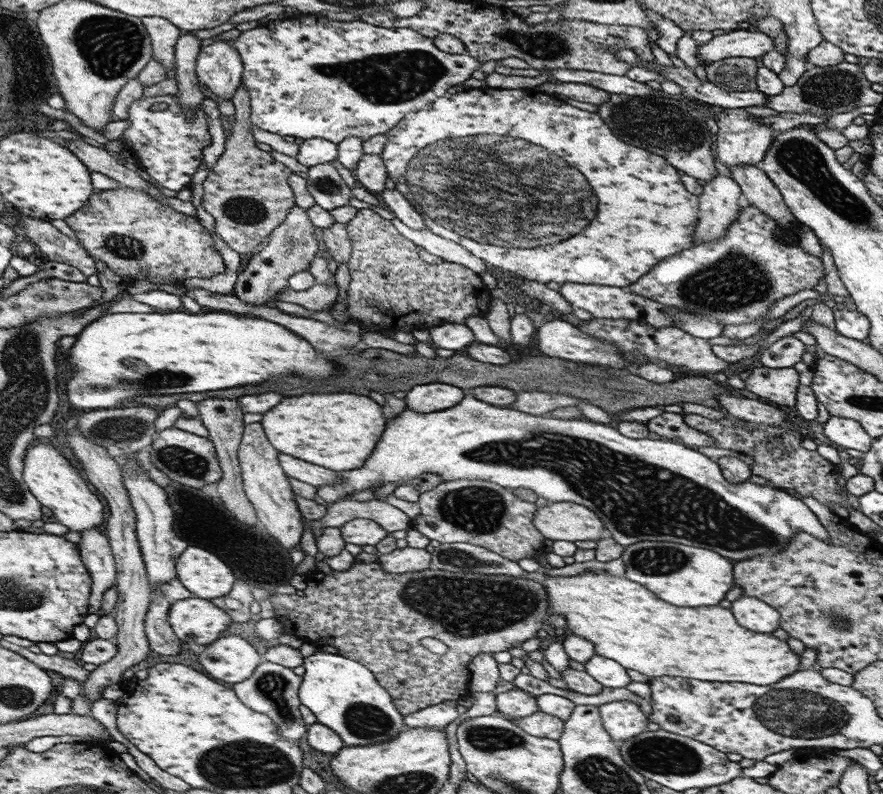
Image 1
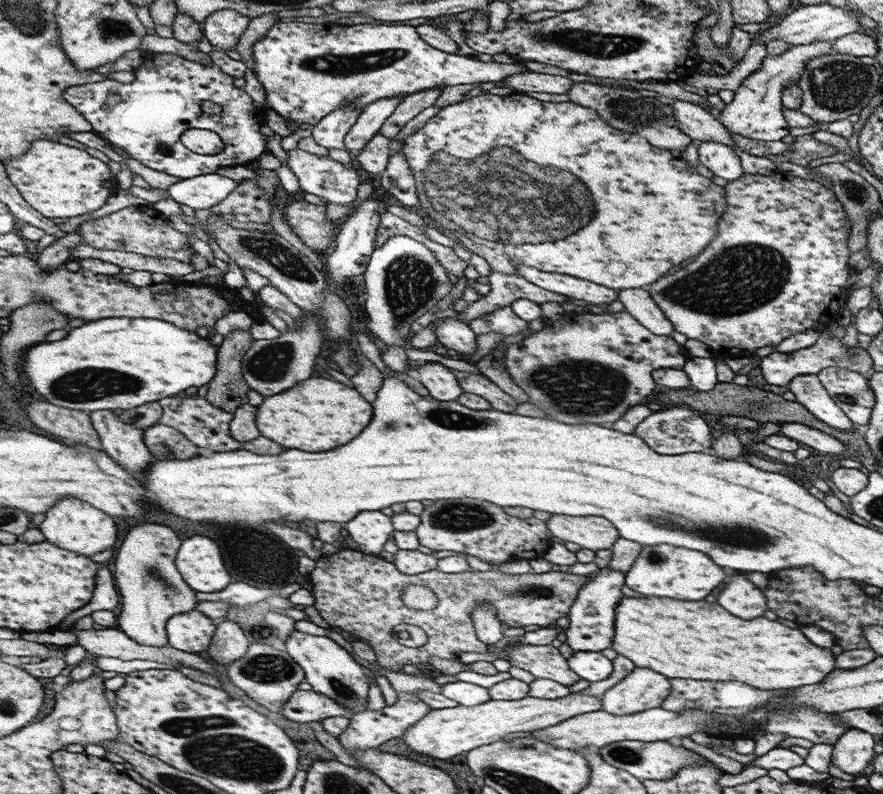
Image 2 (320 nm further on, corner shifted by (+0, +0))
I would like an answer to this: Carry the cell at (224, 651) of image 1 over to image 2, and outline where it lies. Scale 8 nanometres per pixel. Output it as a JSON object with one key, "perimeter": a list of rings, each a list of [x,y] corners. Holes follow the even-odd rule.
{"perimeter":[[[233,620],[217,621],[214,638],[207,649],[210,658],[228,666],[247,654],[248,638]]]}

